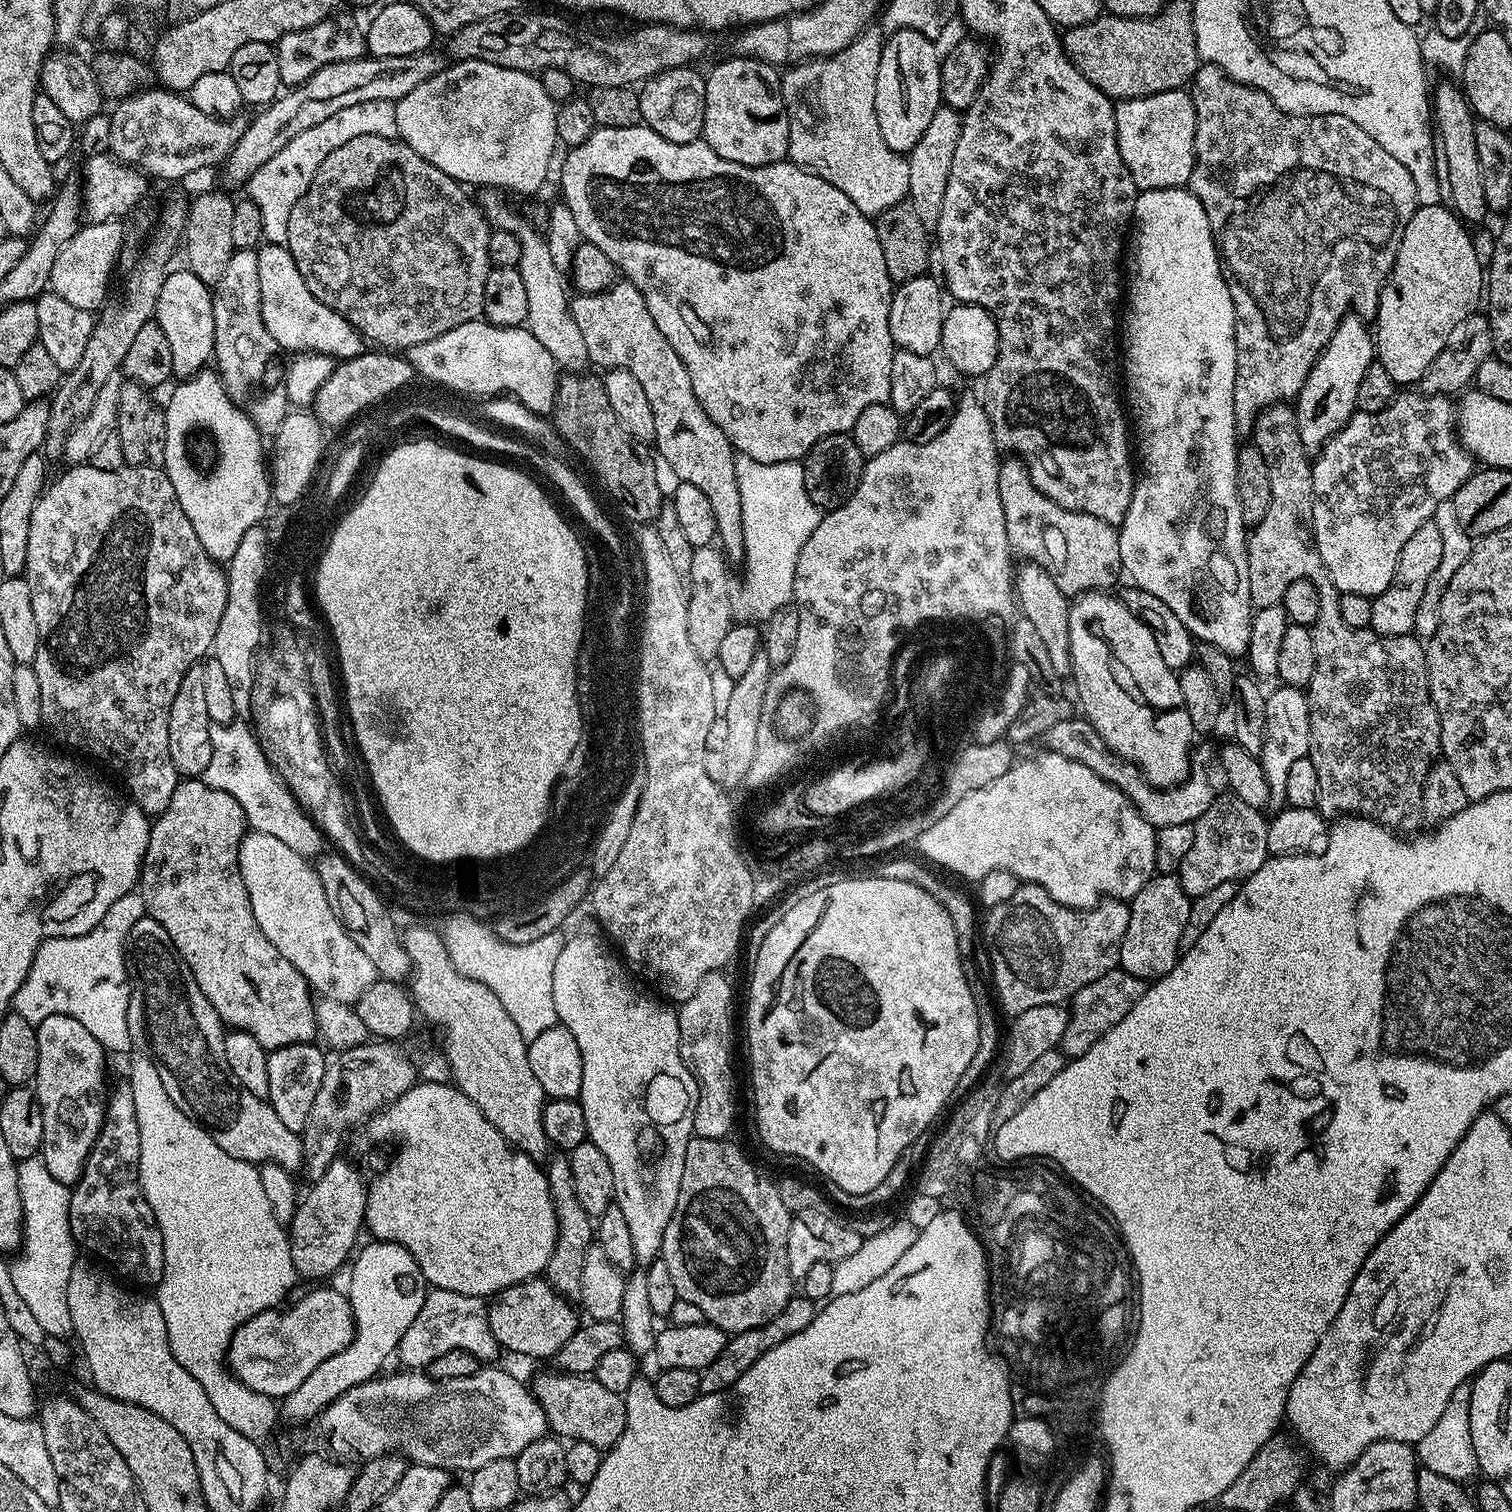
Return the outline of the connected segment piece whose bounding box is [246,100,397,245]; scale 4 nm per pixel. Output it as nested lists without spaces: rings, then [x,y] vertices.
[[[393,101],[360,102],[338,110],[313,129],[298,134],[293,141],[278,150],[266,165],[259,167],[246,183],[249,199],[258,205],[263,222],[263,237],[267,243],[285,245],[289,236],[290,213],[313,181],[318,167],[338,147],[353,138],[374,134],[376,137],[397,137],[397,112]]]

